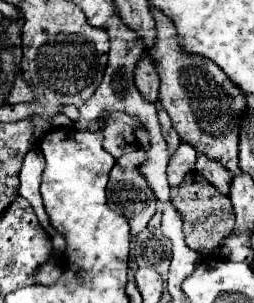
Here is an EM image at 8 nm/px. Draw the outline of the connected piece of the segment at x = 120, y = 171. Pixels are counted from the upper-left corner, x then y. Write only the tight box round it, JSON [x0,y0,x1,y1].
[107,148,157,234]

